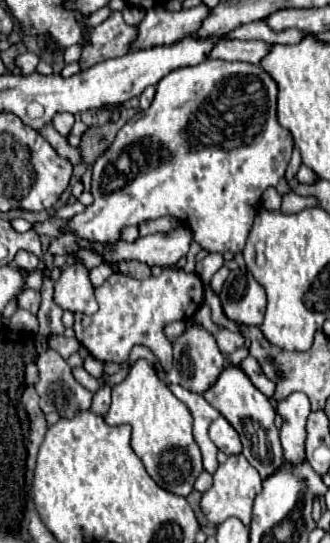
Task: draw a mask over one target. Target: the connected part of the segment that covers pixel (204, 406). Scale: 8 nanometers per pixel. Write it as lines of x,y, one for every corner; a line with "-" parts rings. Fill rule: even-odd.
170,385
170,389
182,403
188,405
188,409
190,409
190,413
194,417
194,439
196,439
200,451
202,451
202,457
204,457
204,469
210,475
214,475
214,471
218,469
218,461
216,461
218,449
216,449
216,445
212,443
212,439
208,435
208,427
210,427
210,423
214,419
220,417
220,413
210,403
206,403
206,399
202,395
198,395
198,393
186,391
186,389
178,387
178,385

